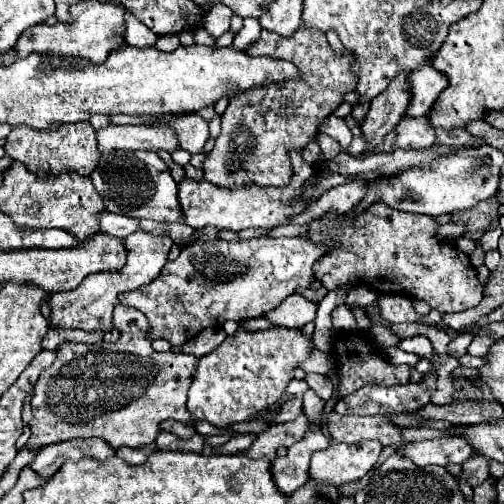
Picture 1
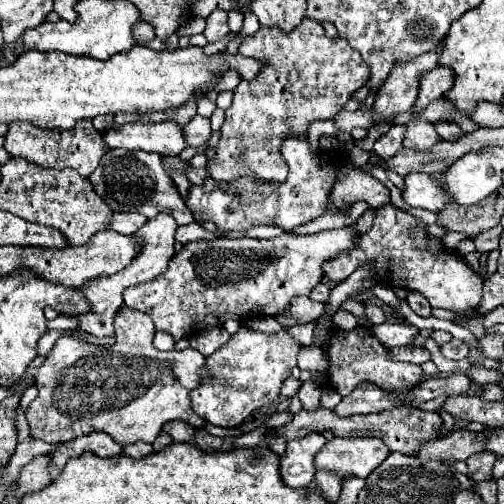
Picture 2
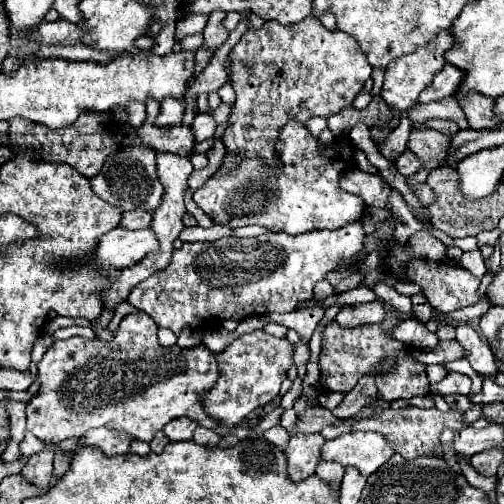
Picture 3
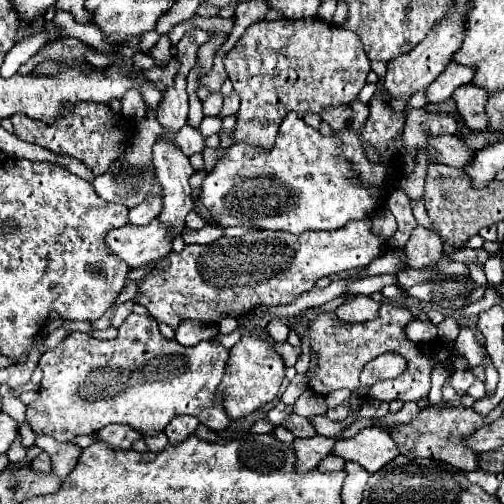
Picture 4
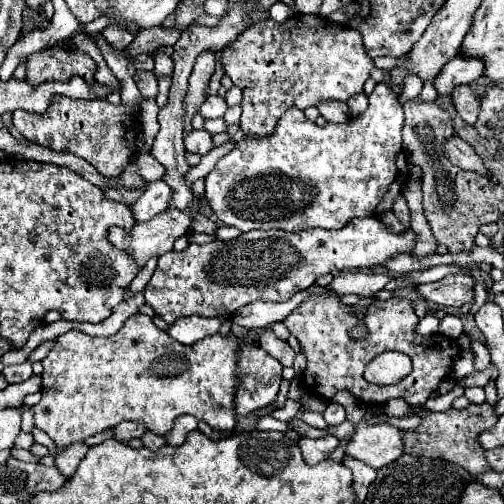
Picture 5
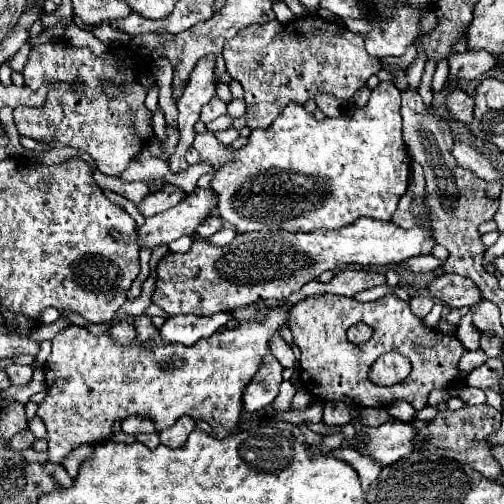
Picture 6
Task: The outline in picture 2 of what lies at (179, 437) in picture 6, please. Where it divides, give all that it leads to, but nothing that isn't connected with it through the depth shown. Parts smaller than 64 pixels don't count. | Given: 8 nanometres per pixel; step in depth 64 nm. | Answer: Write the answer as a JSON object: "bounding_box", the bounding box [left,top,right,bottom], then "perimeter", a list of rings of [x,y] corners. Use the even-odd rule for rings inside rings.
{"bounding_box":[162,420,196,442],"perimeter":[[[178,420],[178,422],[168,422],[168,424],[164,424],[162,430],[164,430],[166,434],[170,434],[176,442],[194,442],[194,434],[196,434],[196,428],[184,424],[182,420]]]}

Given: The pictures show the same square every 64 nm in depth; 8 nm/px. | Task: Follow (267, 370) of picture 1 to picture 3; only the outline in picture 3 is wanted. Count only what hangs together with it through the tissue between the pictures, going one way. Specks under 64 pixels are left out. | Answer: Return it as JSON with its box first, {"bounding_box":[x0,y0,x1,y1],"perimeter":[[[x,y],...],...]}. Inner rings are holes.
{"bounding_box":[200,330,294,426],"perimeter":[[[264,330],[242,334],[216,356],[220,376],[216,384],[210,390],[202,392],[200,396],[204,412],[218,424],[236,426],[252,410],[266,406],[278,396],[280,384],[286,378],[290,366],[294,364],[292,354],[294,354],[294,344],[290,344],[286,338],[276,338],[272,334],[266,334]]]}

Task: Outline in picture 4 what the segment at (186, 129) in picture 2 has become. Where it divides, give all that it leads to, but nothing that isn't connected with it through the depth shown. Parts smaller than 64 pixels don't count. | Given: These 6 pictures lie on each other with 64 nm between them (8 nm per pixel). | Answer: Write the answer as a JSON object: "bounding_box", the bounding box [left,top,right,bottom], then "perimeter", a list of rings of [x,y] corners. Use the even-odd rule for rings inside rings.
{"bounding_box":[198,116,222,138],"perimeter":[[[204,116],[204,118],[202,118],[202,122],[200,122],[200,126],[198,126],[198,132],[200,132],[204,138],[208,138],[208,136],[212,136],[212,134],[218,134],[218,132],[220,132],[220,124],[222,124],[222,120],[220,120],[220,118]]]}

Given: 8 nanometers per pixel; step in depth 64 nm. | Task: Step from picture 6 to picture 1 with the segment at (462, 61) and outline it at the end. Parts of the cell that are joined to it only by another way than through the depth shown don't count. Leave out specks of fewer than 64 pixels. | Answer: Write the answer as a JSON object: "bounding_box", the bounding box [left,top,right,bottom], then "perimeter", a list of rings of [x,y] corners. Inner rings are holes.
{"bounding_box":[406,64,446,116],"perimeter":[[[424,64],[424,68],[408,74],[410,84],[410,104],[406,108],[408,116],[426,116],[438,94],[446,88],[446,76]]]}

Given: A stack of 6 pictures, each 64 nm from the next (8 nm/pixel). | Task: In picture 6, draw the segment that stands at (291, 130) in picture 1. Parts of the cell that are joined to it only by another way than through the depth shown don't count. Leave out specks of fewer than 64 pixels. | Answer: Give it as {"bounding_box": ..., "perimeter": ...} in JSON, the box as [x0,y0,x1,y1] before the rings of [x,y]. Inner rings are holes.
{"bounding_box":[222,14,384,130],"perimeter":[[[316,14],[294,18],[290,26],[282,24],[282,28],[275,22],[253,24],[241,30],[222,50],[226,72],[244,88],[246,126],[250,130],[266,130],[290,102],[306,104],[320,92],[350,100],[372,74],[384,68],[380,60],[368,56],[364,38],[340,22],[330,22]],[[296,22],[307,22],[305,36],[298,23],[296,32]]]}

